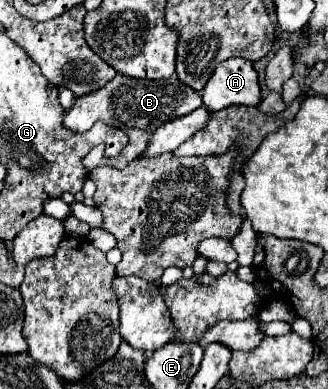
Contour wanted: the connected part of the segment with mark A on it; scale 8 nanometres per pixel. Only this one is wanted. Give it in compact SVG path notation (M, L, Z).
M242 57L226 59L206 83L202 99L208 111L220 111L230 105L256 107L262 97L254 65Z

